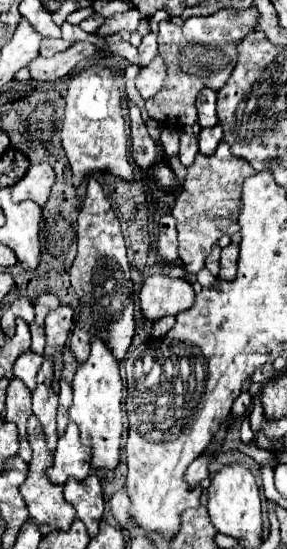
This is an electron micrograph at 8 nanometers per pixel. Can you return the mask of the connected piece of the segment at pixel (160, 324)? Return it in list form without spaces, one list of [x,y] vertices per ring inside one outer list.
[[[162,317],[162,319],[158,319],[154,323],[154,327],[152,327],[152,337],[162,337],[164,333],[168,333],[174,327],[174,323],[176,323],[176,317]]]

